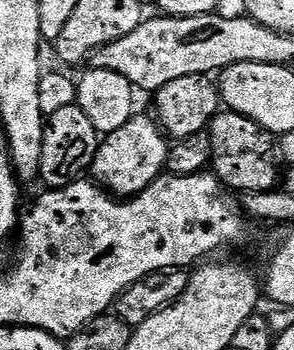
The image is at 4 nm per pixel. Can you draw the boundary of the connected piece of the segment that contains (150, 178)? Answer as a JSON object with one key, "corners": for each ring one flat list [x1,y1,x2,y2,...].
{"corners":[[135,114,127,126,119,126,119,130,108,133,97,148,91,169,92,179,114,197,138,196,166,171,171,140,160,123,149,116]]}

